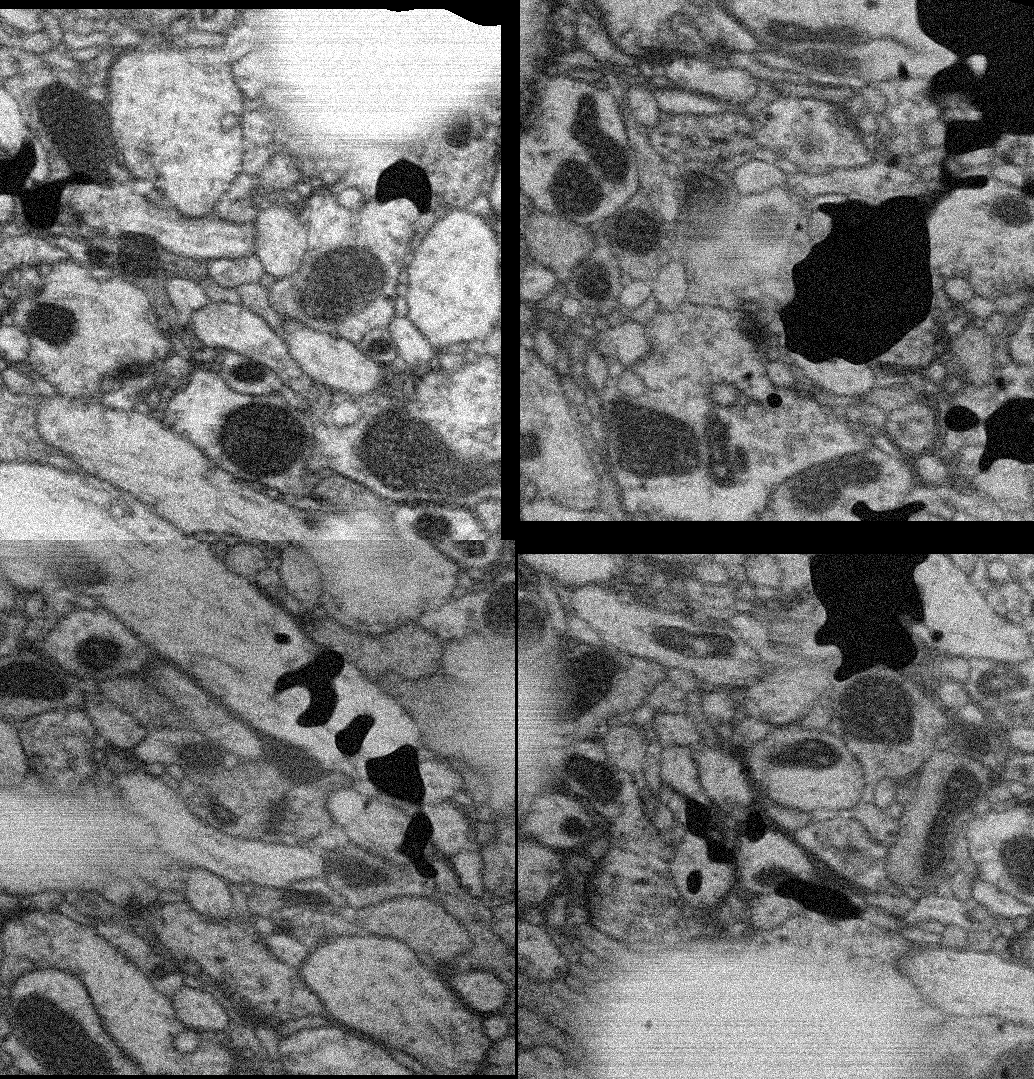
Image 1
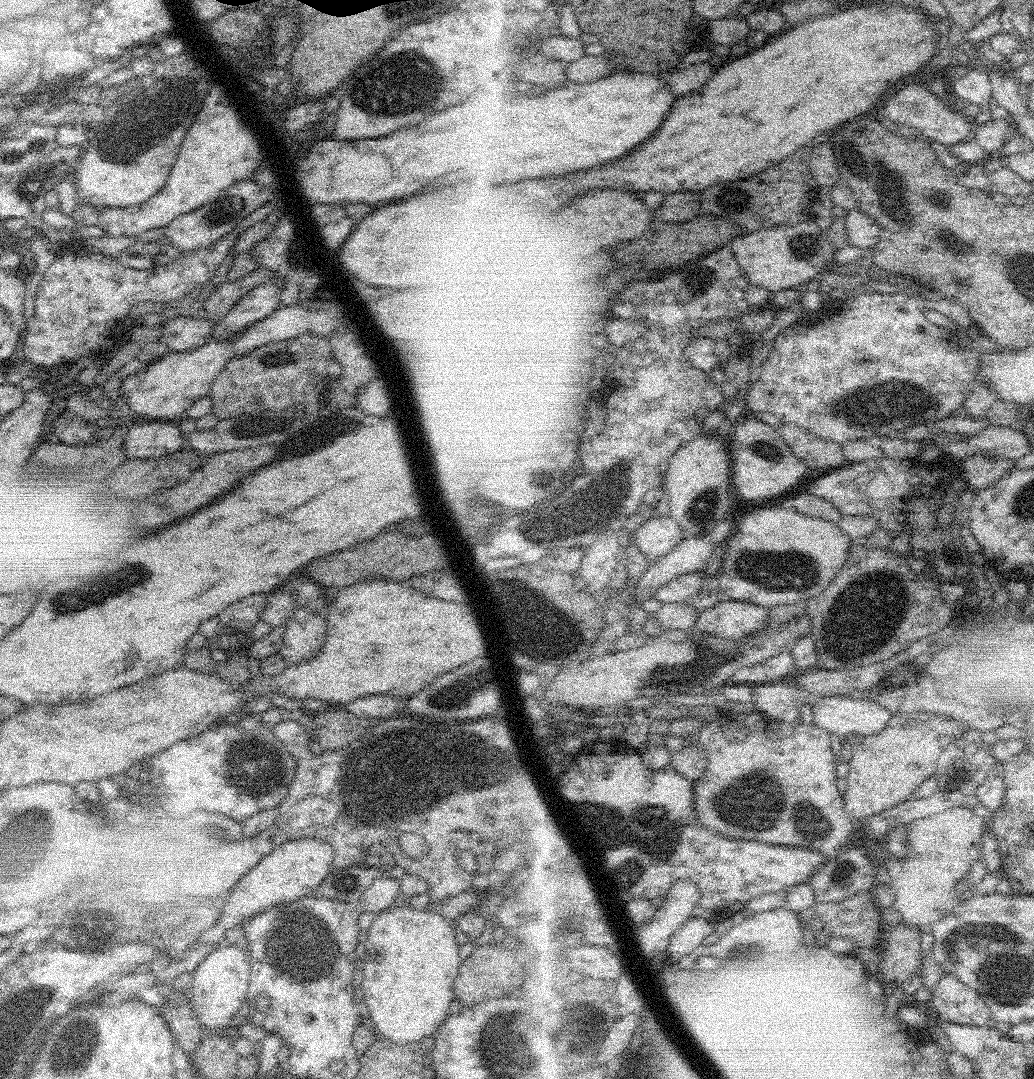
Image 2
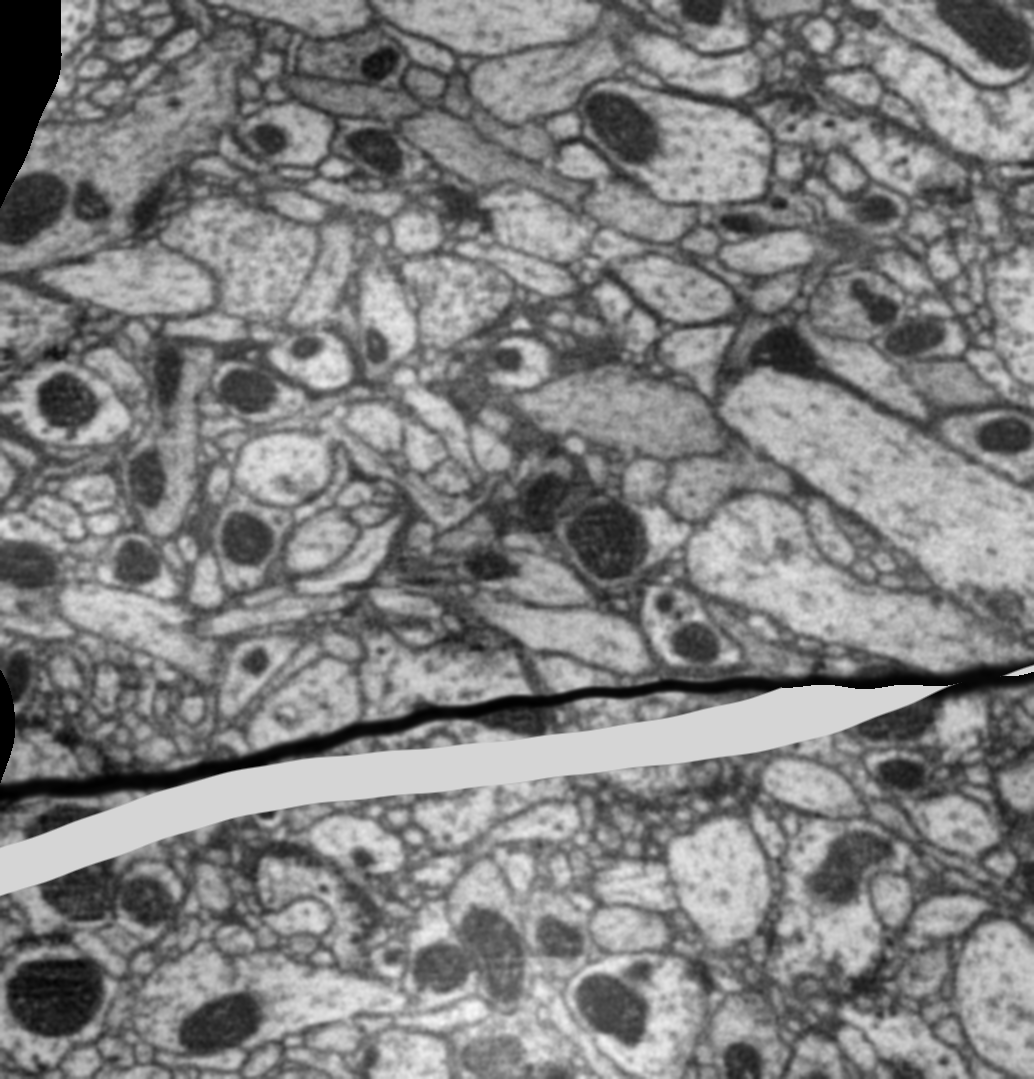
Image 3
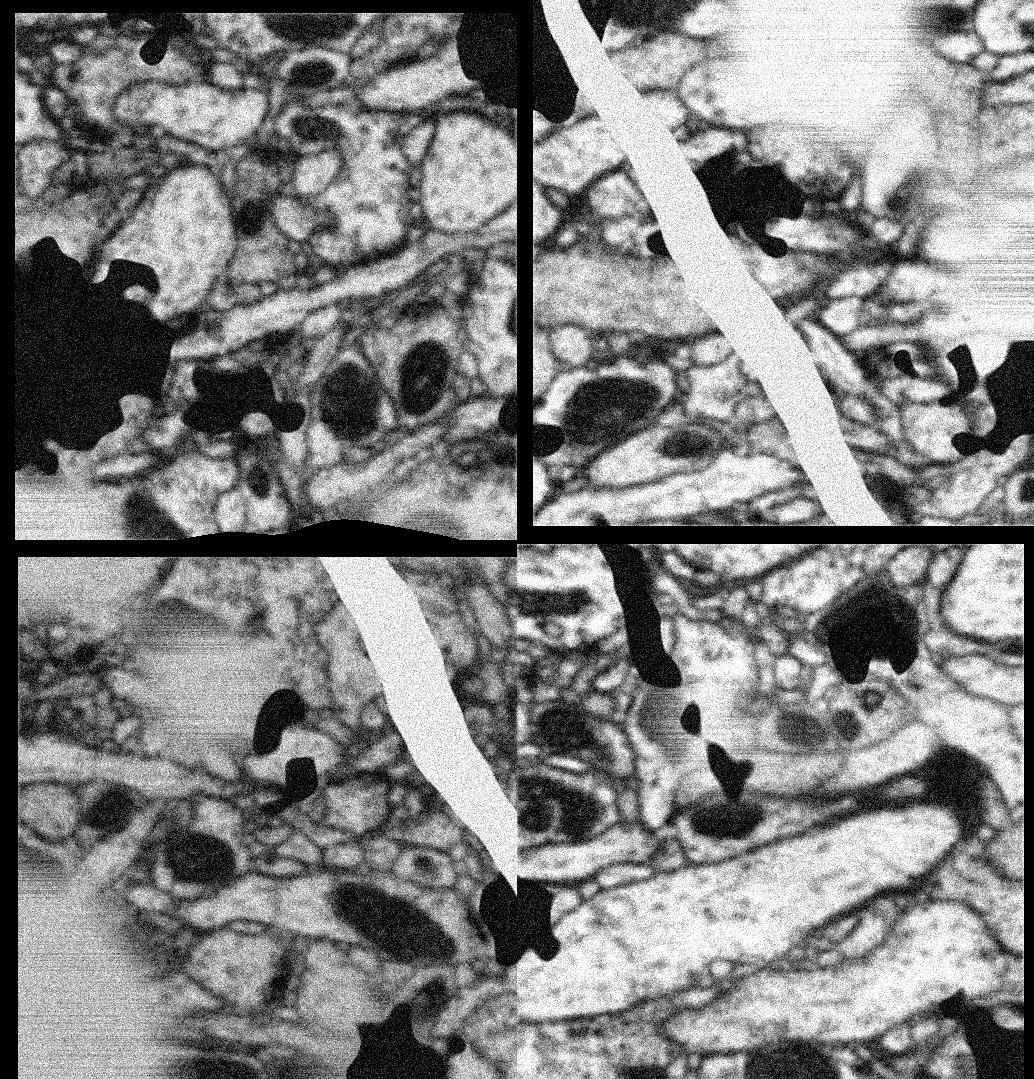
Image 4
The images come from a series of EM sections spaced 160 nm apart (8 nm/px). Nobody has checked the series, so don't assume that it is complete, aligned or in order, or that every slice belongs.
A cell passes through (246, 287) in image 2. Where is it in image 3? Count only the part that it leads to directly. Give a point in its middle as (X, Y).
(929, 226)

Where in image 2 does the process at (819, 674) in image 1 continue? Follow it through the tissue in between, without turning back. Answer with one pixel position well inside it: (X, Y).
(733, 621)

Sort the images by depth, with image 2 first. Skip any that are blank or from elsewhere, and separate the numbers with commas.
2, 1, 3, 4

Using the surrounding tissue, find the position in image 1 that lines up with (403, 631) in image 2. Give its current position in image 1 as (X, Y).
(397, 576)

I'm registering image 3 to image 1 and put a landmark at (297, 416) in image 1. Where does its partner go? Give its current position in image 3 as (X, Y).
(852, 736)

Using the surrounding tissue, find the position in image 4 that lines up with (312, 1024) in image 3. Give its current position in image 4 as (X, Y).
(331, 939)

